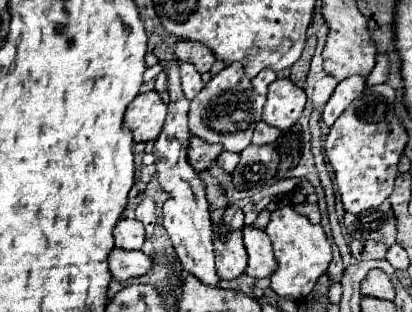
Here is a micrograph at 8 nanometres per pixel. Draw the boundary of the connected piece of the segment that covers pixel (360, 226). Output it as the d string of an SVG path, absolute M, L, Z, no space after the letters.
M390 200L362 214L346 214L344 226L346 232L356 240L374 240L386 246L396 244L396 216Z

